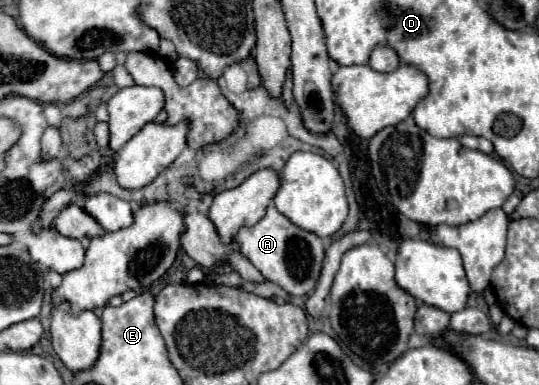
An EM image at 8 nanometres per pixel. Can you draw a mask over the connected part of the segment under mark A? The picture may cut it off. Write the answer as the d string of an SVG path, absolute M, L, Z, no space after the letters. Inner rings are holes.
M274 205L266 209L266 215L252 227L240 227L236 233L236 241L240 243L242 253L250 259L250 263L272 283L280 285L290 295L306 295L318 283L322 259L324 259L324 243L318 235L296 227L290 219L286 219ZM296 235L296 263L288 263L288 241Z

